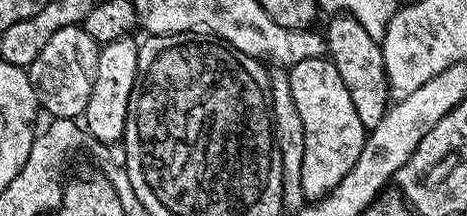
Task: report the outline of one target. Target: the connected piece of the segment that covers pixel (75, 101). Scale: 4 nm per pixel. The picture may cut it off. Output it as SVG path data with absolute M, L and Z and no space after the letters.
M78 25L61 27L45 47L41 47L41 55L33 59L29 67L33 91L42 112L52 118L82 118L87 111L89 95L93 91L93 79L97 75L97 59L99 58L99 42L92 39Z

